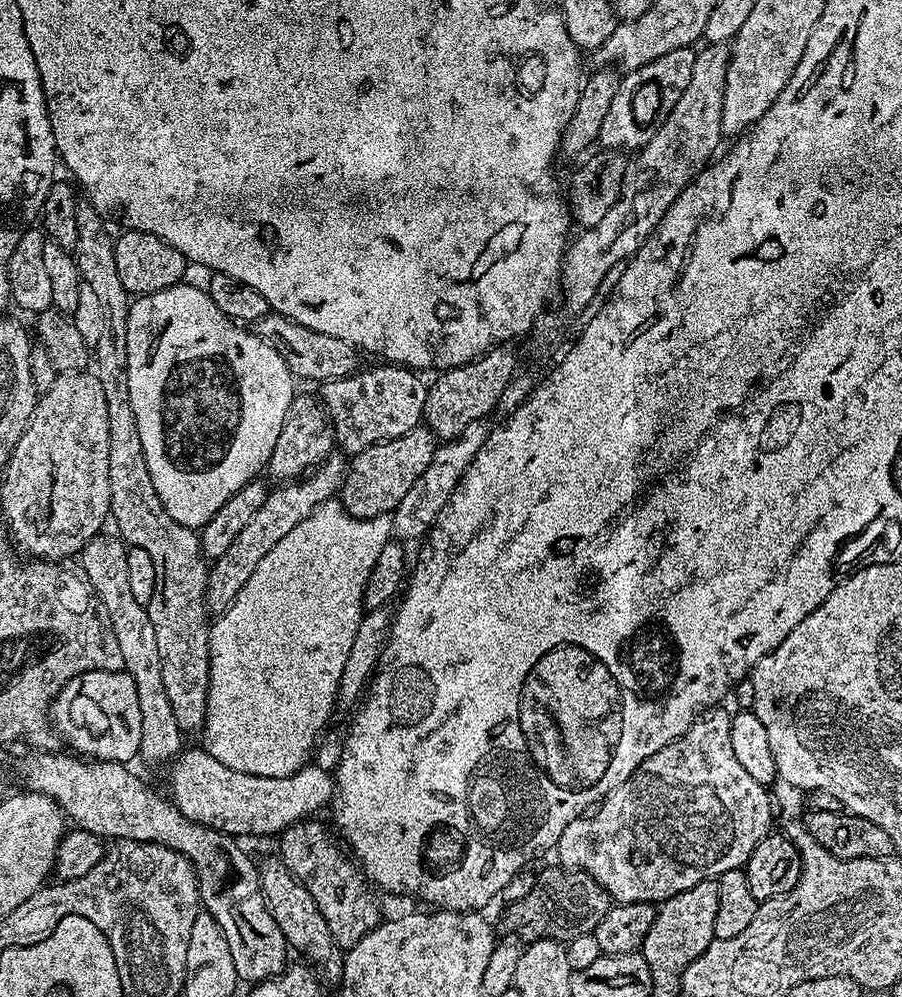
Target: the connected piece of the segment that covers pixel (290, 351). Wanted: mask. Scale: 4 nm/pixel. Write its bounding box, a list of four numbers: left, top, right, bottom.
[254,311,358,382]

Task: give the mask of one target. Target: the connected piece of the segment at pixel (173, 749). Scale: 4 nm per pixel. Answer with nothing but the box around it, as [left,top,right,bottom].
[79,534,185,762]

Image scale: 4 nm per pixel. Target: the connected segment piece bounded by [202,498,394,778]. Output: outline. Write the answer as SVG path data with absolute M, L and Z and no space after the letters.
M339 499L328 500L318 506L294 530L288 534L254 566L254 574L250 574L246 586L238 590L238 598L228 609L219 613L211 621L208 629L208 649L210 650L210 686L208 687L208 701L206 702L206 718L202 729L202 736L208 739L206 750L222 766L230 766L230 770L242 770L242 774L254 774L262 778L286 778L309 763L308 755L320 736L320 731L328 724L328 719L334 716L336 695L338 694L339 678L342 676L346 658L350 653L350 646L354 643L354 636L358 631L364 607L364 587L366 578L370 578L370 570L374 570L374 562L378 562L378 554L382 554L382 546L386 546L393 539L391 515L375 516L369 520L354 518L345 510Z

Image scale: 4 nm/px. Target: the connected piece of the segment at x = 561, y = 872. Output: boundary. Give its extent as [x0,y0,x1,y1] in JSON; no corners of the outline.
[504,867,614,942]

